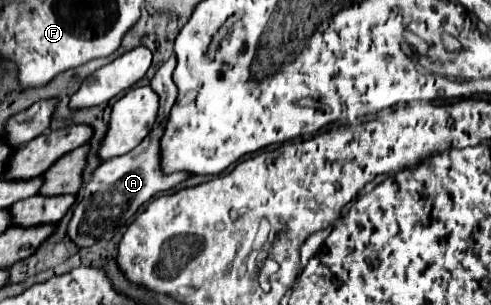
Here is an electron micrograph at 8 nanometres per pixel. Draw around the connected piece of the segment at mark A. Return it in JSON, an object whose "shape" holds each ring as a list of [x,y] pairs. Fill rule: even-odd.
{"shape":[[[175,57],[165,61],[157,69],[155,77],[151,79],[151,89],[159,95],[159,113],[155,119],[155,129],[151,129],[151,133],[135,149],[131,149],[131,153],[125,153],[121,157],[115,157],[111,161],[101,163],[93,171],[89,183],[85,185],[83,199],[77,203],[73,217],[67,225],[67,235],[79,249],[91,247],[101,239],[105,239],[105,241],[113,239],[119,233],[119,229],[125,227],[149,199],[153,199],[159,191],[169,191],[171,187],[179,185],[181,181],[185,181],[189,177],[187,173],[173,173],[173,175],[161,173],[159,139],[163,135],[165,121],[167,121],[169,111],[171,111],[175,97],[177,97],[177,87],[171,79],[173,69],[175,69]],[[111,191],[113,191],[113,195],[111,195]]]}

